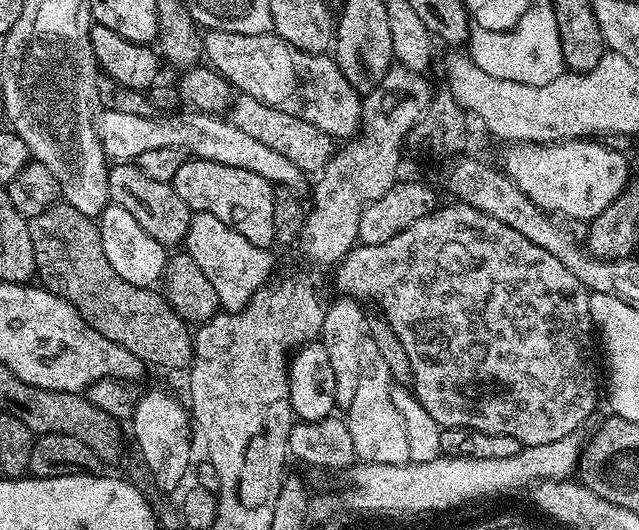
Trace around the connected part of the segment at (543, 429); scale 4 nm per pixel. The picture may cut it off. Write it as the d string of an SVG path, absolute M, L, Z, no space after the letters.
M451 201L448 207L442 207L443 206L440 206L425 217L413 221L413 225L409 225L409 229L401 229L401 233L397 233L397 237L389 237L389 241L385 241L381 245L356 245L352 247L348 255L338 260L337 266L334 268L334 271L336 270L336 289L344 296L360 301L372 299L372 301L380 307L376 308L381 312L383 318L386 319L388 325L391 326L393 333L397 333L397 341L401 341L401 345L405 345L405 353L409 353L409 365L411 366L414 397L418 403L425 407L425 412L433 417L433 421L436 422L439 428L460 427L461 429L477 429L481 433L501 433L509 437L517 437L517 441L523 447L549 445L553 441L561 441L561 437L576 434L576 432L580 430L578 427L594 413L595 406L598 405L599 399L601 403L601 367L600 364L599 367L595 364L597 339L593 334L593 324L591 322L591 314L589 313L589 292L587 288L581 285L581 281L577 281L577 277L573 277L573 273L569 273L569 269L565 269L565 265L561 265L561 261L557 261L557 257L553 257L553 253L545 253L545 249L541 249L541 245L533 245L533 241L529 241L529 237L521 237L521 233L517 233L517 229L509 229L509 225L497 221L497 217L489 217L489 213L481 213L477 209L470 207L469 204L458 201Z

